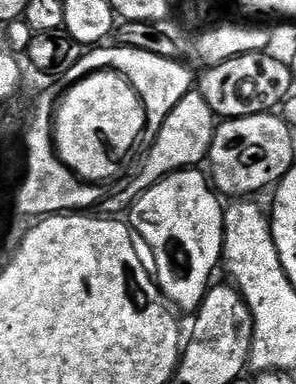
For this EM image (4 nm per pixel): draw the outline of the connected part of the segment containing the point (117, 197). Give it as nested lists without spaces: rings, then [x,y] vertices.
[[[190,91],[173,108],[171,115],[167,115],[163,127],[147,155],[143,171],[139,171],[127,185],[118,188],[116,192],[105,198],[104,212],[109,215],[124,214],[137,200],[138,195],[150,189],[156,181],[161,181],[172,173],[178,173],[181,169],[200,166],[208,158],[209,148],[218,124],[218,118],[214,117],[211,107],[207,107],[207,99],[203,99],[203,95],[199,91]]]

